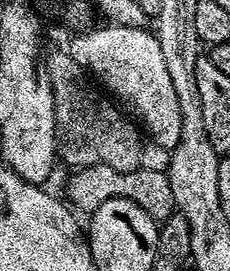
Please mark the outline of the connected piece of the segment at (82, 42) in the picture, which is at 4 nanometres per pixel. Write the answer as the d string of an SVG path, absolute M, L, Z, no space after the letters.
M103 23L100 26L100 29L92 27L86 31L76 32L72 36L75 38L69 46L71 58L81 68L87 70L88 74L124 110L129 111L130 116L145 130L146 136L152 137L150 140L154 144L167 150L174 149L177 139L181 139L181 103L177 103L177 91L173 91L173 79L169 79L169 70L165 67L165 54L161 51L161 43L150 28L121 27L110 23Z

